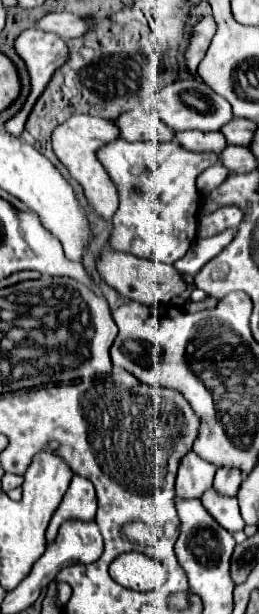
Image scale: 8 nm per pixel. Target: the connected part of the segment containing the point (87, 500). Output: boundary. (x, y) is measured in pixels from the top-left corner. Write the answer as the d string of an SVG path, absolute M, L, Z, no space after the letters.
M74 475L70 489L64 495L64 503L60 503L60 509L54 513L54 517L48 525L48 533L46 533L48 543L56 541L58 527L64 519L84 519L84 521L94 519L96 503L98 503L98 499L96 499L96 491L94 491L92 481L88 481L80 475Z

